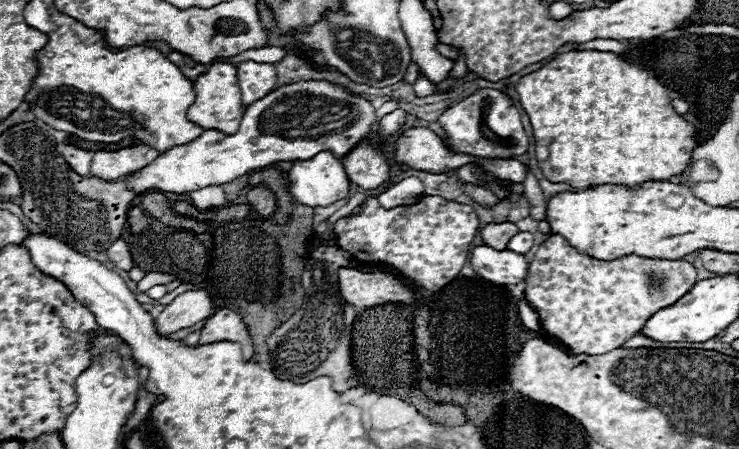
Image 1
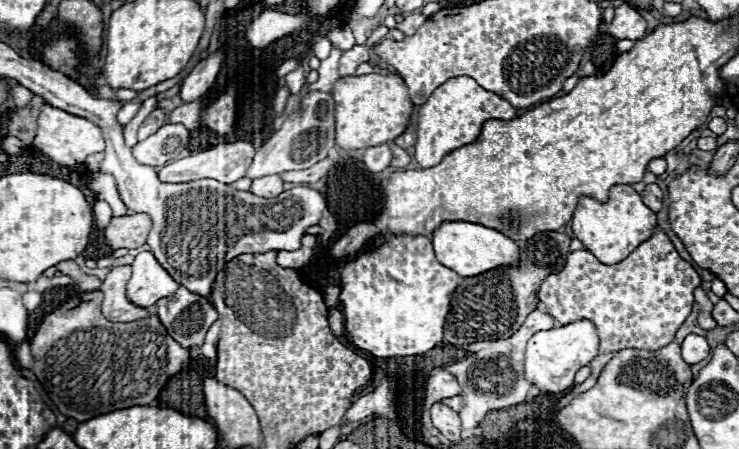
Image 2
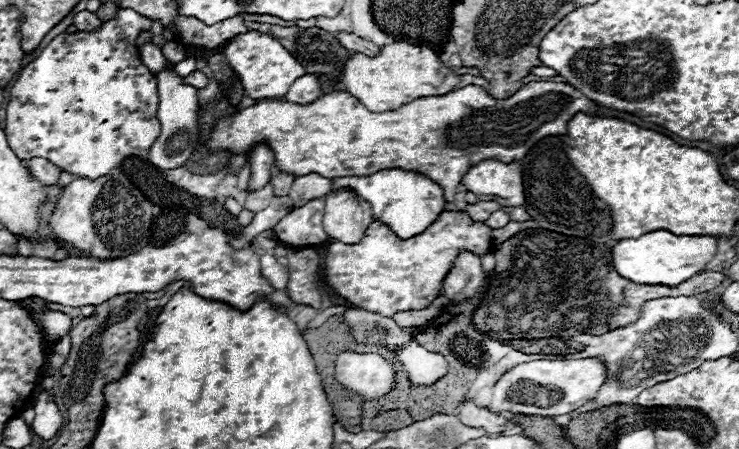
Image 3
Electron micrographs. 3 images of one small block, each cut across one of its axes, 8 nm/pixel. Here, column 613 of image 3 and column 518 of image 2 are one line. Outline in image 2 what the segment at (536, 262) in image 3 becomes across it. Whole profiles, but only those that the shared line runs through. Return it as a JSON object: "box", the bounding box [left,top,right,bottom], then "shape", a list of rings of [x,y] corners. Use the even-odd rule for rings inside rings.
{"box":[444,232,570,346],"shape":[[[540,232],[520,246],[520,264],[492,268],[478,276],[464,278],[464,282],[452,294],[452,310],[446,318],[444,338],[456,346],[480,342],[480,340],[500,340],[512,336],[526,320],[526,316],[536,308],[536,292],[542,280],[554,272],[560,272],[570,254],[570,236],[560,232]]]}

